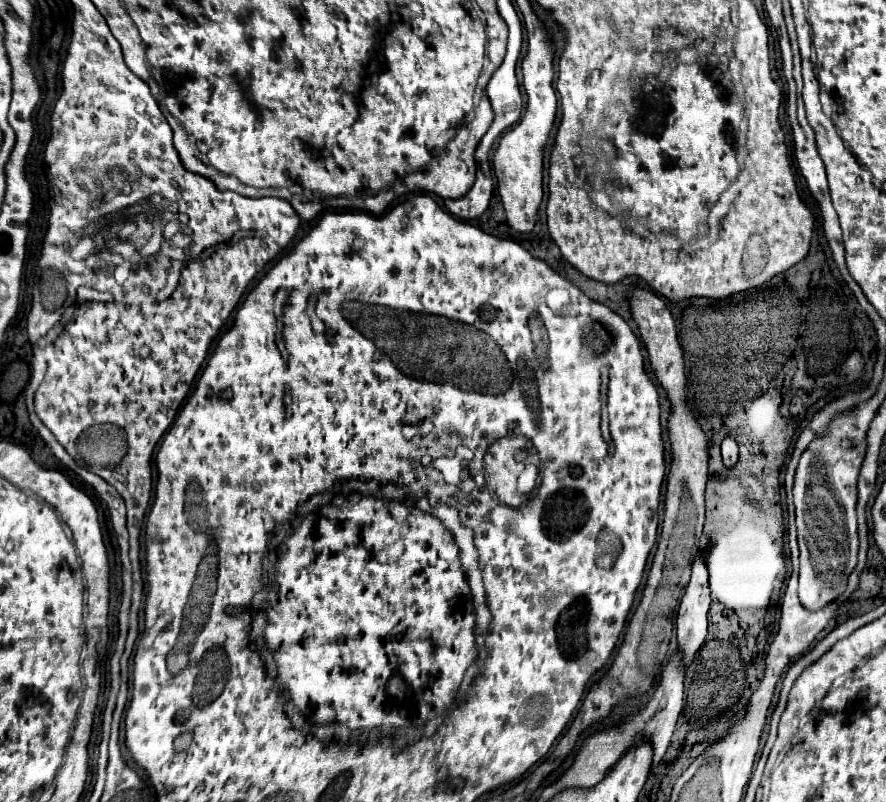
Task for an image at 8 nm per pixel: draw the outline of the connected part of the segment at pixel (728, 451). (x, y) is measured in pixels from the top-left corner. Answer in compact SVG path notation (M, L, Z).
M729 436L721 442L721 458L723 458L723 464L727 468L733 468L735 462L737 462L737 458L739 458L739 454L737 454L737 442L733 438L729 438Z

